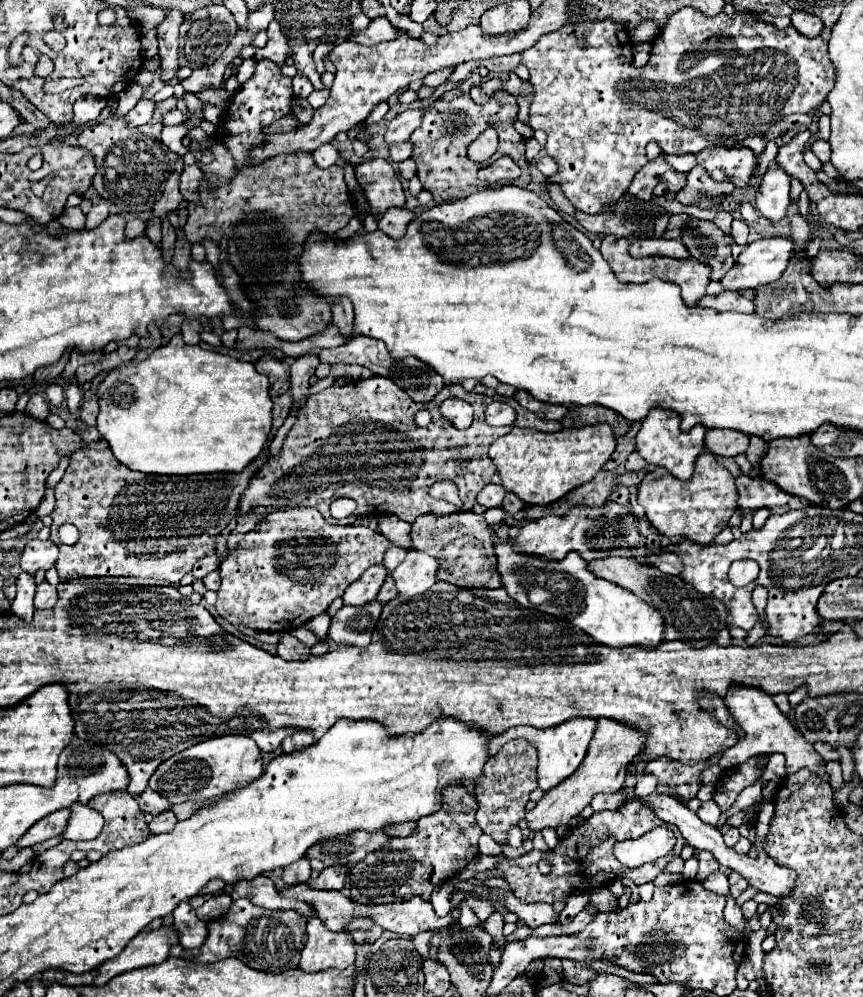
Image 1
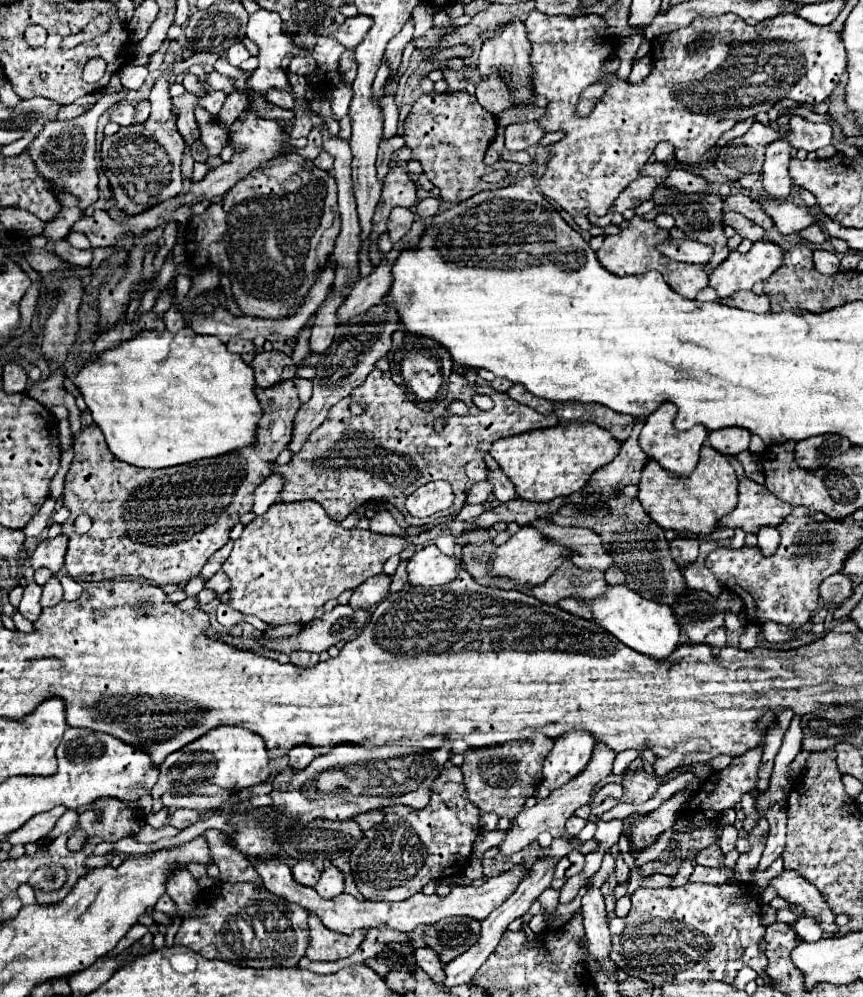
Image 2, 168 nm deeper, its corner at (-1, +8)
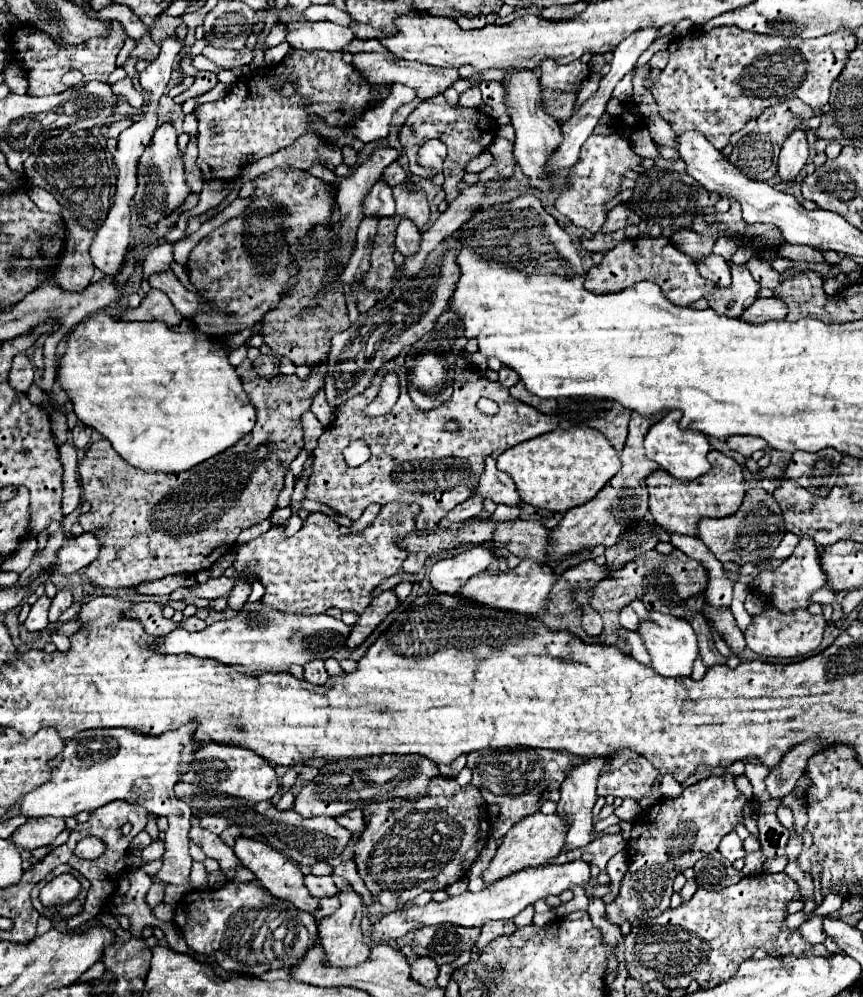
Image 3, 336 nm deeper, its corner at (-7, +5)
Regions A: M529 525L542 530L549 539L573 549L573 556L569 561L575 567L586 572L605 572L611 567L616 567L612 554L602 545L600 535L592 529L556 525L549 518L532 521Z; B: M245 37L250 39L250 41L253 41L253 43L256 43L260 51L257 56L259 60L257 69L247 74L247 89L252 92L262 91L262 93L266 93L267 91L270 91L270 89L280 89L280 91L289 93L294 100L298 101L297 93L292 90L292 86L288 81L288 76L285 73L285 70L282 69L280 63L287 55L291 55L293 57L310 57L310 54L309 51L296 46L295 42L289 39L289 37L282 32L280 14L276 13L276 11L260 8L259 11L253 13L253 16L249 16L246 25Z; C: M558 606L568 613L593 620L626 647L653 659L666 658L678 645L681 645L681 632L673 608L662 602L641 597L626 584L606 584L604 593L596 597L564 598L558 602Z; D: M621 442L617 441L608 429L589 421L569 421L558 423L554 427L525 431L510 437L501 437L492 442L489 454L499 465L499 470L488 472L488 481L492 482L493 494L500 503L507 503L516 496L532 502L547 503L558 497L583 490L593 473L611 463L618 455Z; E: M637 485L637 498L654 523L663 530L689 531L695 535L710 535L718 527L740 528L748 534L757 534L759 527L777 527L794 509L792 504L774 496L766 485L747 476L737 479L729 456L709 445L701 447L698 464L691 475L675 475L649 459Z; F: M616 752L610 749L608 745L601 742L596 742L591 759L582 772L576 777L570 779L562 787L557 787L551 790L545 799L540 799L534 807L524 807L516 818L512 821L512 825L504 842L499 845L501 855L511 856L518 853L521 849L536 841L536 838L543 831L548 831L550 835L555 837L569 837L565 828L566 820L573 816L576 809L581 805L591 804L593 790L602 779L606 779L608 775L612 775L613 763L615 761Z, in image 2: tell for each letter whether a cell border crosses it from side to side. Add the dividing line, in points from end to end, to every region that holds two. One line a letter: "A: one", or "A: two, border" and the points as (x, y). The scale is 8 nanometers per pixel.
A: one
B: one
C: two, border (574, 598), (589, 609), (593, 619)
D: two, border (499, 470), (511, 482), (517, 495)
E: two, border (739, 480), (736, 503), (719, 521), (719, 526)
F: one

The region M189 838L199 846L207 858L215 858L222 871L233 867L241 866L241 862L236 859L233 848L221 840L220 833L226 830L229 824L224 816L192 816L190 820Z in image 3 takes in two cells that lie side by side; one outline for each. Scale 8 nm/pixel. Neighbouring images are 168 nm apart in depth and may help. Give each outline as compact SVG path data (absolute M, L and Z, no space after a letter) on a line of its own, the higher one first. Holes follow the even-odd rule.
M204 816L204 818L199 819L202 828L217 835L220 835L228 826L231 826L228 819L224 818L224 816Z
M192 816L190 824L190 840L203 850L207 858L215 858L219 862L222 871L241 866L241 862L234 855L233 848L226 845L221 840L220 835L213 834L201 827L199 816Z

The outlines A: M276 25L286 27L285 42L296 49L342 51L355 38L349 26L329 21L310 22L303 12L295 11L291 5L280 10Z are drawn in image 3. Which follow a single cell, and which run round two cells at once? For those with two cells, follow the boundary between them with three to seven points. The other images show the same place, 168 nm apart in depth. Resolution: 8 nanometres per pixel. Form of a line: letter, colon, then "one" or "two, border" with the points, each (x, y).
A: one

